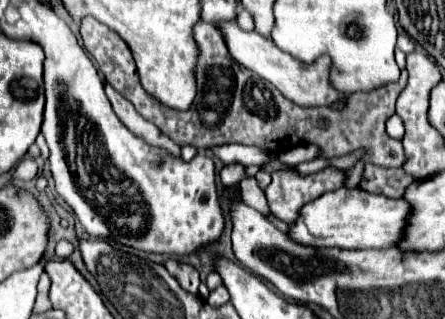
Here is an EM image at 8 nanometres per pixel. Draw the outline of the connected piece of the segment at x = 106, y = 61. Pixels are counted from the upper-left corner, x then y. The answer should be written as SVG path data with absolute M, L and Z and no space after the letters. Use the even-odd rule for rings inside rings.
M83 18L81 38L89 54L97 60L105 80L119 94L123 94L145 120L153 122L163 134L167 134L179 146L193 144L197 148L207 150L213 146L237 142L237 144L261 146L269 152L281 152L281 146L289 150L297 144L317 144L323 150L323 158L343 156L351 150L365 148L367 156L353 170L347 172L349 188L355 188L359 184L363 176L363 164L367 160L383 168L395 168L405 164L403 144L399 140L389 138L385 132L385 120L395 114L397 96L407 84L405 70L401 70L401 80L395 84L381 86L371 92L351 94L349 106L341 112L331 108L303 108L303 106L291 104L273 84L265 82L257 74L253 74L251 70L239 66L233 58L229 58L229 50L225 48L221 32L213 24L197 22L197 26L193 26L193 38L199 48L199 58L195 68L197 96L193 100L193 106L181 112L181 110L163 106L161 102L157 102L157 98L145 94L137 76L131 50L123 42L123 38L117 36L113 30L109 30L95 18ZM289 140L291 140L291 146L289 146Z

